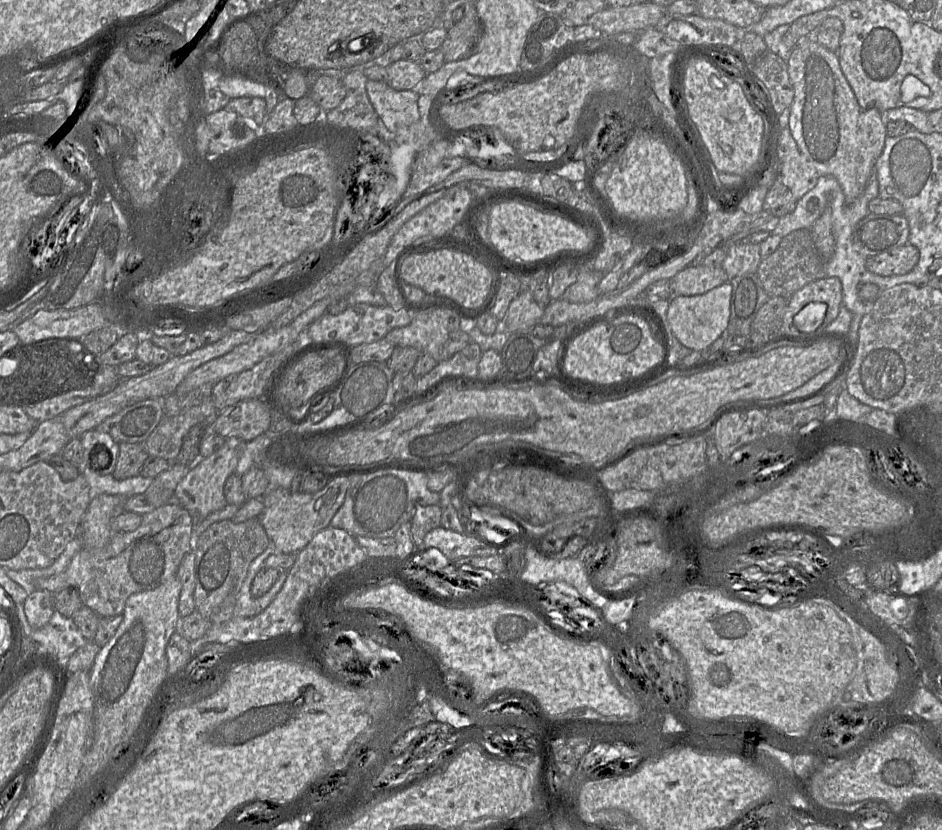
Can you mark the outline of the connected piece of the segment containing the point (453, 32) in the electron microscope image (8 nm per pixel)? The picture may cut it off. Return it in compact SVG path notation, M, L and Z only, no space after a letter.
M475 2L464 5L463 18L448 30L440 47L445 62L462 60L474 55L481 46L483 23L478 15Z

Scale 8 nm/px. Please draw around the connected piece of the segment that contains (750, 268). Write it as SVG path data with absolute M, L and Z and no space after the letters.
M736 243L728 251L722 268L731 280L748 273L757 273L762 260L760 244Z

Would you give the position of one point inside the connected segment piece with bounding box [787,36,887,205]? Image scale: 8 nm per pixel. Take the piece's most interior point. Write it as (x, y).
(840, 139)

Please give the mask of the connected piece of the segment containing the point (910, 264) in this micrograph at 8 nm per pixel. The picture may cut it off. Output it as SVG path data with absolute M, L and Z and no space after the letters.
M906 243L887 252L866 258L868 271L880 276L897 276L909 273L919 261L919 250Z

